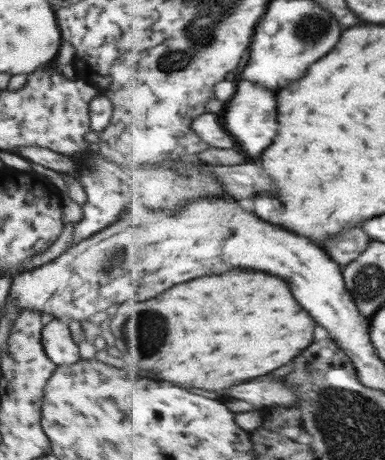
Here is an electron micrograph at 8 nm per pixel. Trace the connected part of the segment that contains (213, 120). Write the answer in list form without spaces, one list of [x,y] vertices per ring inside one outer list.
[[[206,113],[193,121],[194,133],[202,137],[209,147],[237,148],[235,137],[229,135],[220,113]]]

